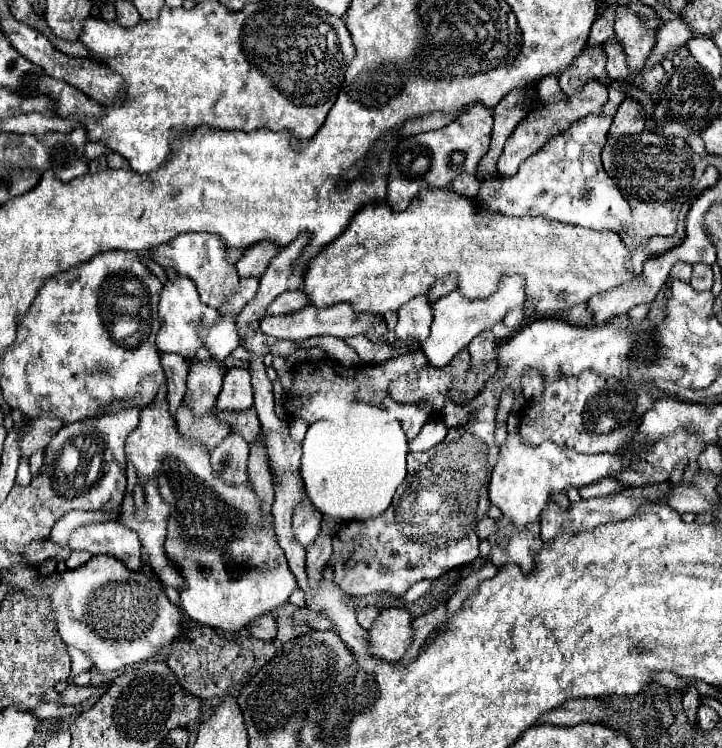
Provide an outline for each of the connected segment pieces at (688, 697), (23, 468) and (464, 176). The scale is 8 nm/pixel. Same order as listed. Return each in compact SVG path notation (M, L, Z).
M690 683L690 685L686 687L686 693L684 693L682 703L684 703L686 717L690 719L690 723L694 723L694 721L696 721L696 709L698 709L698 705L700 705L700 693L698 693L698 689L696 689L694 683Z
M22 459L22 461L20 461L20 467L18 467L16 483L18 483L18 485L28 485L30 481L32 481L32 473L30 473L30 465L28 465L28 459Z
M460 173L450 185L450 191L464 195L468 199L474 199L478 189L480 189L480 181L476 179L476 175L470 175L470 173Z

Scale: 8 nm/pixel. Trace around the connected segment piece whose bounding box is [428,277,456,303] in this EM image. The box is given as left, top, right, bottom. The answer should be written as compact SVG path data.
M446 277L446 279L442 279L442 281L436 281L436 285L432 287L432 291L428 293L430 303L432 303L432 301L436 301L438 297L442 297L442 295L450 293L452 289L456 289L456 279L454 279L454 277Z

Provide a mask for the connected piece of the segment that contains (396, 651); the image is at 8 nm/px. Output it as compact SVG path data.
M398 607L382 609L370 629L370 653L388 663L396 663L404 657L412 641L412 615Z

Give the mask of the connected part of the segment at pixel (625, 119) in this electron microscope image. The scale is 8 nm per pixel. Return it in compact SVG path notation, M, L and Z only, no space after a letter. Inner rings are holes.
M624 99L612 119L608 135L614 135L614 137L636 135L636 133L642 133L642 129L644 129L644 109L636 105L634 99Z

